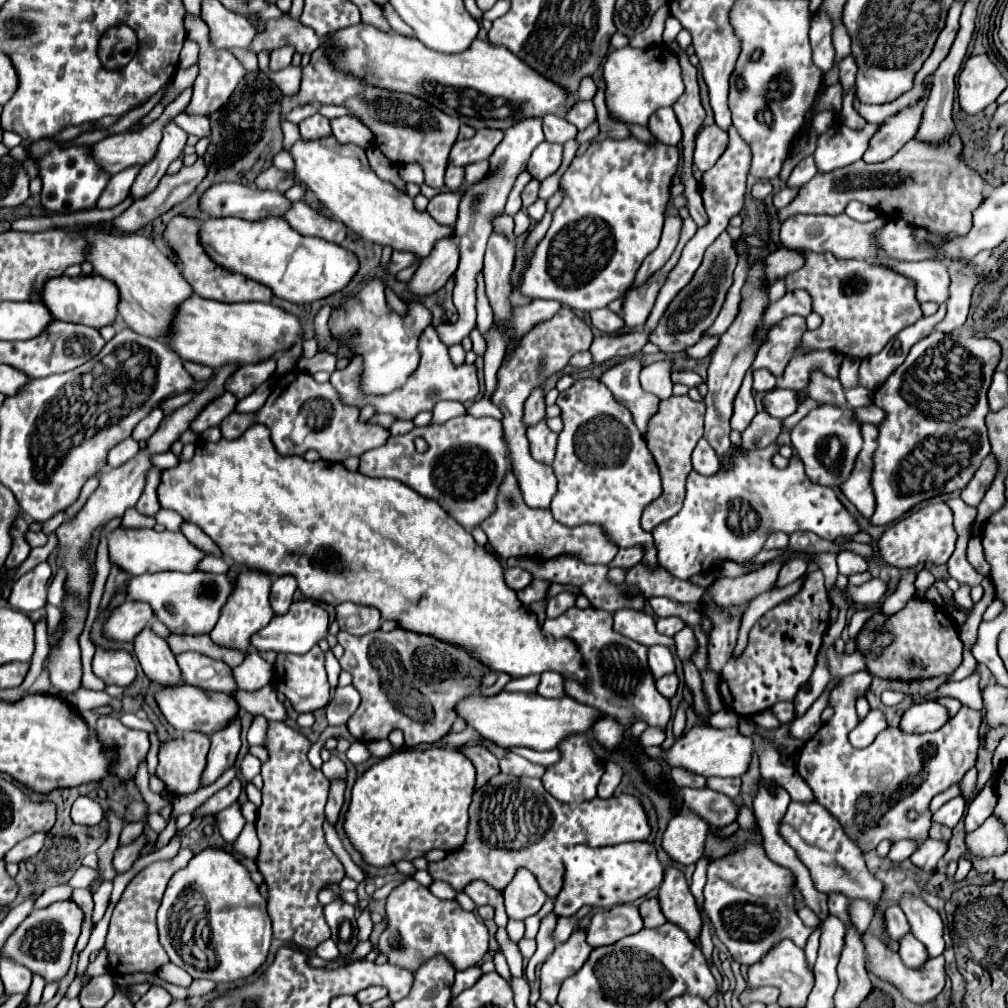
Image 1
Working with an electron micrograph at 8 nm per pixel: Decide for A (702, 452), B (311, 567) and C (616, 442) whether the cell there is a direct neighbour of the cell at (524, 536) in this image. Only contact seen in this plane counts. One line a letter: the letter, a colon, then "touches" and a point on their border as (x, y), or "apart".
A: apart
B: touches (495, 554)
C: touches (585, 523)

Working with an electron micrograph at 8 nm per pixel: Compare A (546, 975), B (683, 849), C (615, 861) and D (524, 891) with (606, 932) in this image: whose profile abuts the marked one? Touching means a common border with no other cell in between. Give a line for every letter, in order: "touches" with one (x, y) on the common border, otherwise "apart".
A: touches (587, 941)
B: apart
C: touches (616, 904)
D: apart

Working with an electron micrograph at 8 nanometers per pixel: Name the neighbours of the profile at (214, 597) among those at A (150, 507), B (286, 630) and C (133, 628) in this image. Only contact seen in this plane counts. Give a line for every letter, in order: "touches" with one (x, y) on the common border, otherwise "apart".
A: apart
B: apart
C: touches (147, 604)

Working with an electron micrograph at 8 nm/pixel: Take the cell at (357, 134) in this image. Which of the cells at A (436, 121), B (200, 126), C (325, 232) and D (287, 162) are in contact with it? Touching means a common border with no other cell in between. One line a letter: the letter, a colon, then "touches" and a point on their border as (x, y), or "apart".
A: touches (364, 124)
B: apart
C: apart
D: apart

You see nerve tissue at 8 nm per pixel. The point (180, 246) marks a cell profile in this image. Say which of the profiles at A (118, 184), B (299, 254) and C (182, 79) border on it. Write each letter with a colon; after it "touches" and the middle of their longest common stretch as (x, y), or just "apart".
A: apart
B: touches (226, 268)
C: apart

